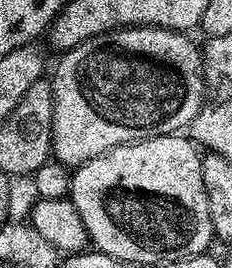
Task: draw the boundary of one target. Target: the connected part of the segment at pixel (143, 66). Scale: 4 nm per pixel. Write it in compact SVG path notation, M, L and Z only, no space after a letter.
M119 27L116 31L108 31L99 37L91 37L79 46L64 52L57 63L57 72L51 75L53 84L53 153L52 158L65 164L70 169L76 169L89 159L118 147L124 143L138 143L141 139L150 139L156 135L171 135L188 128L196 115L201 114L201 104L205 102L205 65L203 51L200 46L189 40L188 34L172 31L166 27Z

